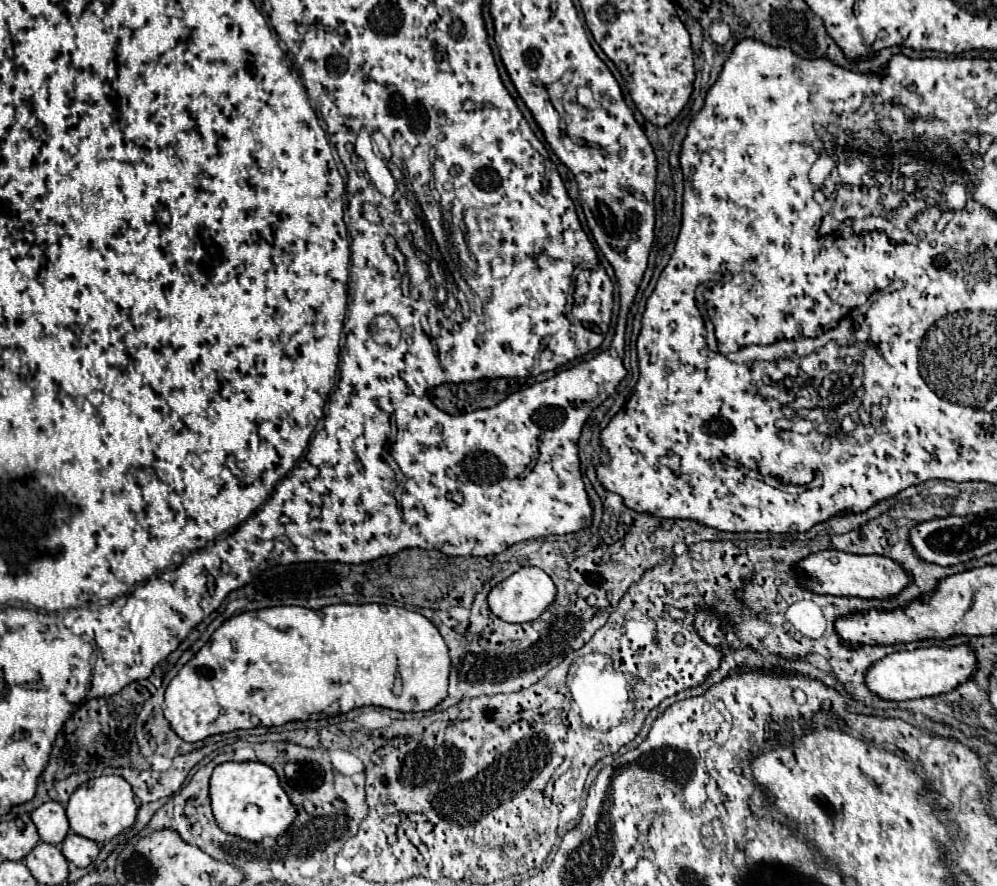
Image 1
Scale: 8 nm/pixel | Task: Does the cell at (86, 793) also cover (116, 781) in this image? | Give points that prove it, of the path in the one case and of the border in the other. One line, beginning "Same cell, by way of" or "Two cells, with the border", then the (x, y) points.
Same cell, by way of (98, 789)

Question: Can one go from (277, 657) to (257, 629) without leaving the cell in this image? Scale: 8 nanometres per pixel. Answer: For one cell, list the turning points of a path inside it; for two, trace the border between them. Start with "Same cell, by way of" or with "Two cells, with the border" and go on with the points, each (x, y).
Same cell, by way of (272, 641)

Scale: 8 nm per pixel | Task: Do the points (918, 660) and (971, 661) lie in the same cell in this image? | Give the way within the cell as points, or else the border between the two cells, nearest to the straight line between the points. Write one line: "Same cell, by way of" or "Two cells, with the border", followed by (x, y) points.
Same cell, by way of (922, 656)

